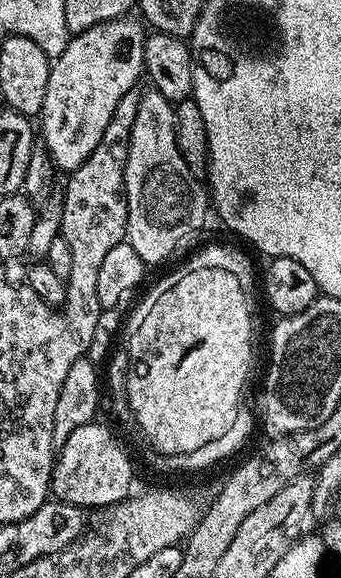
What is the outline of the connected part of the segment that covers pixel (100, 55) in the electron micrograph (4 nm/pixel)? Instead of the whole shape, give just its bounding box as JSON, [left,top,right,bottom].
[40,16,148,171]

